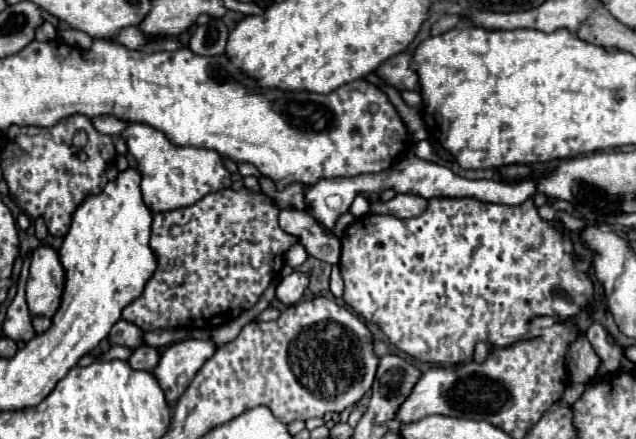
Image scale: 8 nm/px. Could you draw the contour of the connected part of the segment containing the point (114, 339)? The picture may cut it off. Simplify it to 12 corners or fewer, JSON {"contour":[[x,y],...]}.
{"contour":[[116,321],[108,341],[138,349],[144,331],[130,321]]}

